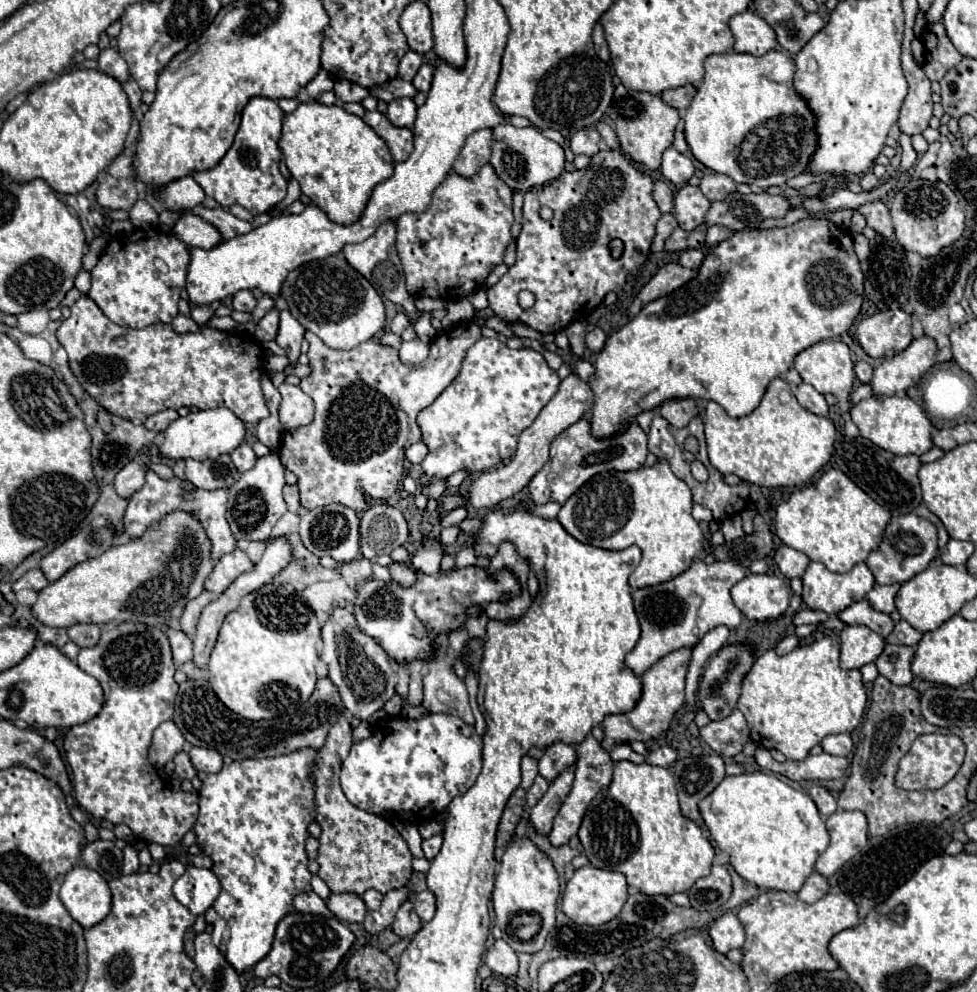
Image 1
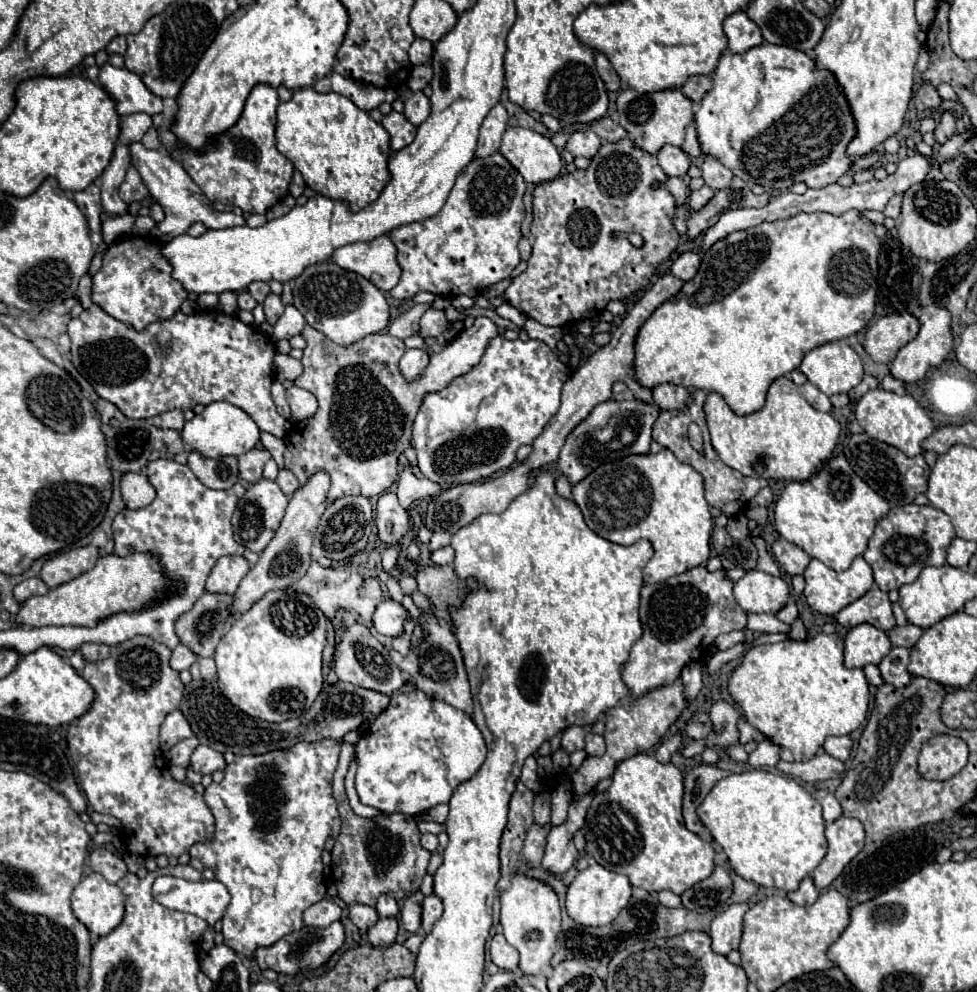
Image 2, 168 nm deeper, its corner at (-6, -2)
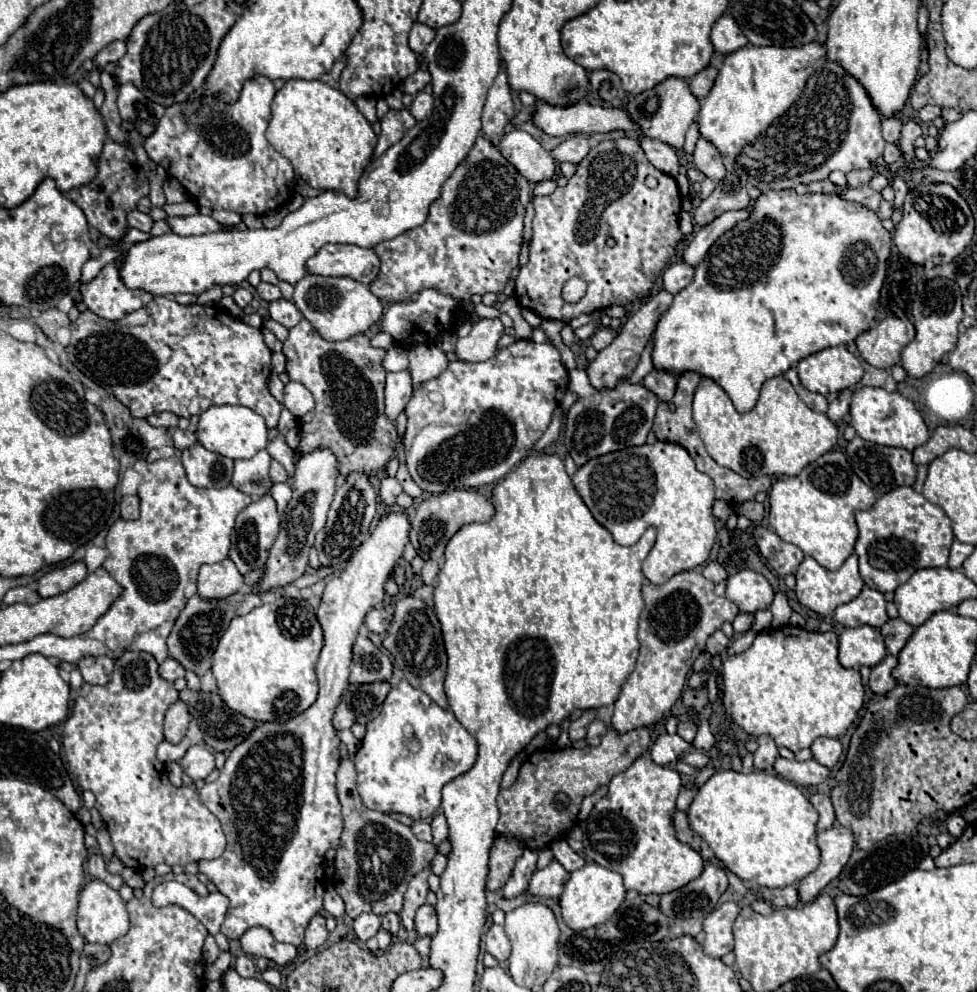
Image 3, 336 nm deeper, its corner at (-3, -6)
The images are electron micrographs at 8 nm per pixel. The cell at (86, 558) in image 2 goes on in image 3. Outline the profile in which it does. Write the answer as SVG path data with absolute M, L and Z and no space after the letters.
M74 562L70 566L64 568L56 568L48 574L44 574L38 580L38 594L42 598L50 598L50 596L58 596L60 592L66 592L68 588L76 586L80 580L84 580L86 576L86 566L84 562Z

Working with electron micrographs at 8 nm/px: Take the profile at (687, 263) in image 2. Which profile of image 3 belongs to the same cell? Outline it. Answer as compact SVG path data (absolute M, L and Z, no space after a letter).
M678 262L678 264L672 264L664 270L664 290L668 290L670 294L678 294L682 288L686 288L694 278L694 268L684 264L684 262Z

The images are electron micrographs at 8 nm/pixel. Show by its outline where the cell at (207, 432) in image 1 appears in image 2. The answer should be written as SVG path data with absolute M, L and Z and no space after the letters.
M213 402L209 406L205 406L205 410L201 414L197 414L193 420L185 422L185 426L181 430L181 438L191 450L195 450L207 458L241 456L247 450L255 448L255 444L259 442L259 426L241 408L237 408L229 402Z

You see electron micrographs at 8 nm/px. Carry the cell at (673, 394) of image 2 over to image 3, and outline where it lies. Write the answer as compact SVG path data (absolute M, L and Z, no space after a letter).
M654 368L650 374L646 374L644 386L648 390L652 390L660 400L670 402L672 396L674 396L674 392L676 392L676 374Z

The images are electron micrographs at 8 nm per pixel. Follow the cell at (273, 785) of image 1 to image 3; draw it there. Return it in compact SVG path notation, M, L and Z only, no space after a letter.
M404 510L386 512L370 532L368 540L364 540L364 544L360 544L360 548L352 554L346 568L326 584L320 608L316 612L318 622L324 630L324 646L316 664L318 700L288 722L258 722L248 740L240 742L230 752L220 778L200 788L202 804L220 820L228 838L228 846L220 858L202 860L198 862L198 866L200 872L204 872L230 900L226 918L222 922L222 932L230 940L240 938L252 926L264 926L274 934L278 942L300 946L304 942L304 932L312 916L322 912L324 856L330 848L338 846L342 834L340 800L336 796L340 738L332 726L332 716L342 692L350 684L348 676L352 662L352 644L358 636L360 626L364 624L366 612L384 600L384 586L392 578L392 570L398 566L404 554L408 530L410 518Z

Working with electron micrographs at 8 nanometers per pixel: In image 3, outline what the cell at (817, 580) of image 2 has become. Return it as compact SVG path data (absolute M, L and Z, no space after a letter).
M856 554L848 556L848 560L834 572L822 568L814 558L806 556L800 564L800 568L796 570L796 588L794 588L794 592L796 592L796 598L800 600L800 604L804 604L806 608L814 610L820 616L828 616L840 604L846 604L852 598L856 598L860 594L862 586L864 586L864 582L862 582L860 572L858 572L858 556Z

